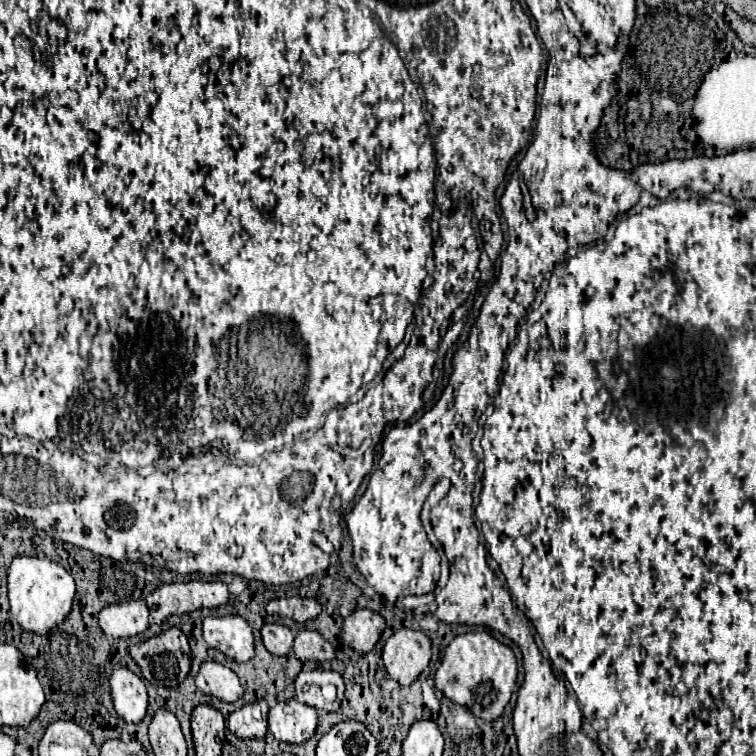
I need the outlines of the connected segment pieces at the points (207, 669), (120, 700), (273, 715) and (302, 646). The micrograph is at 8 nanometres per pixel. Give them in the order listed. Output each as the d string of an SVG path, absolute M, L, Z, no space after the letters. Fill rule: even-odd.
M214 660L204 662L194 680L204 694L216 696L224 702L236 702L244 692L244 688L240 688L238 676L228 666Z
M114 668L110 676L110 694L118 716L126 722L140 722L148 708L148 694L144 682L128 668Z
M296 698L276 702L268 710L268 730L276 740L306 742L318 724L318 714L312 706L298 702Z
M300 630L294 638L294 654L298 660L326 662L334 658L334 646L316 630Z

